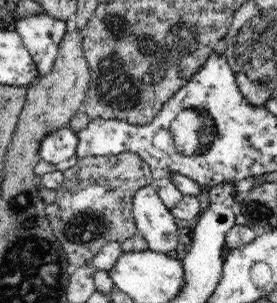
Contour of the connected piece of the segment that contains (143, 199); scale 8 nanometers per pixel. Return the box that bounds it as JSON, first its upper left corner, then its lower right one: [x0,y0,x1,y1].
[132,185,180,255]

